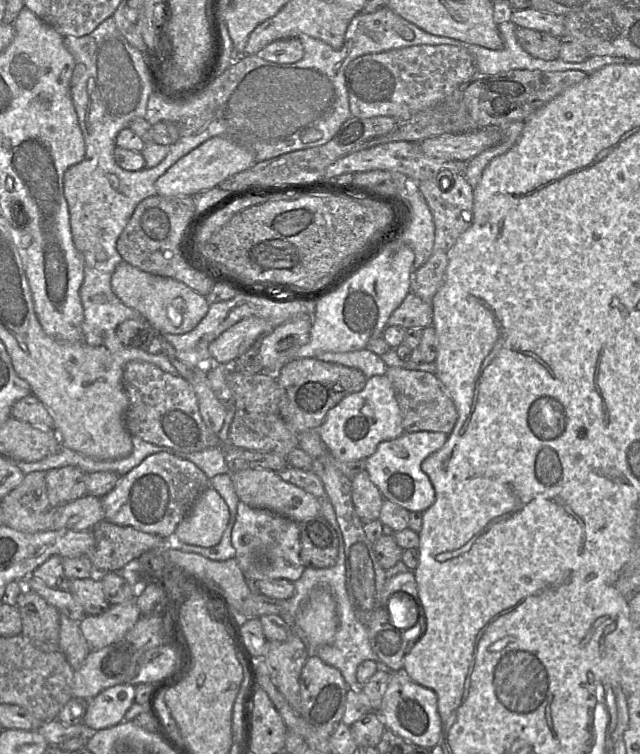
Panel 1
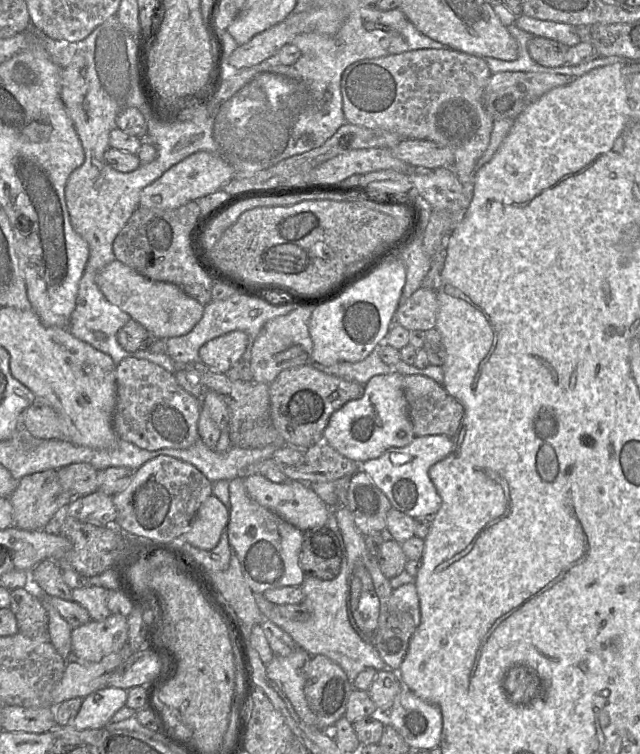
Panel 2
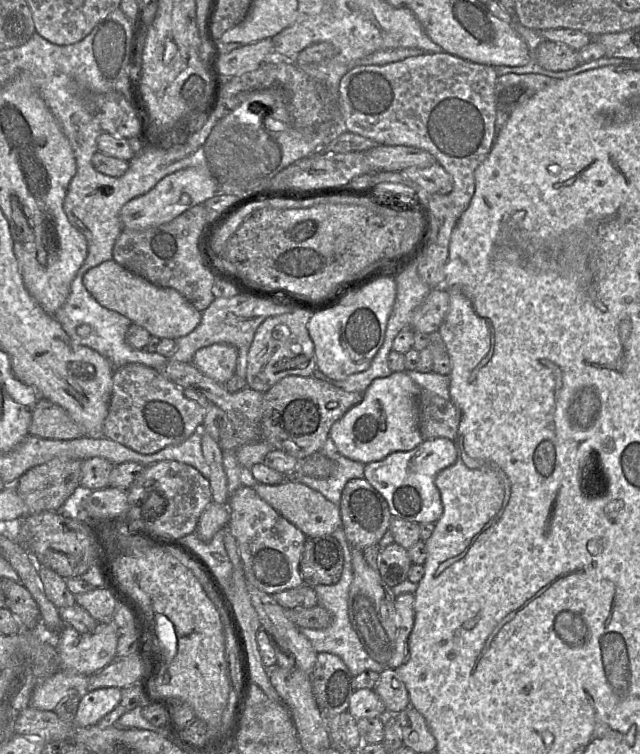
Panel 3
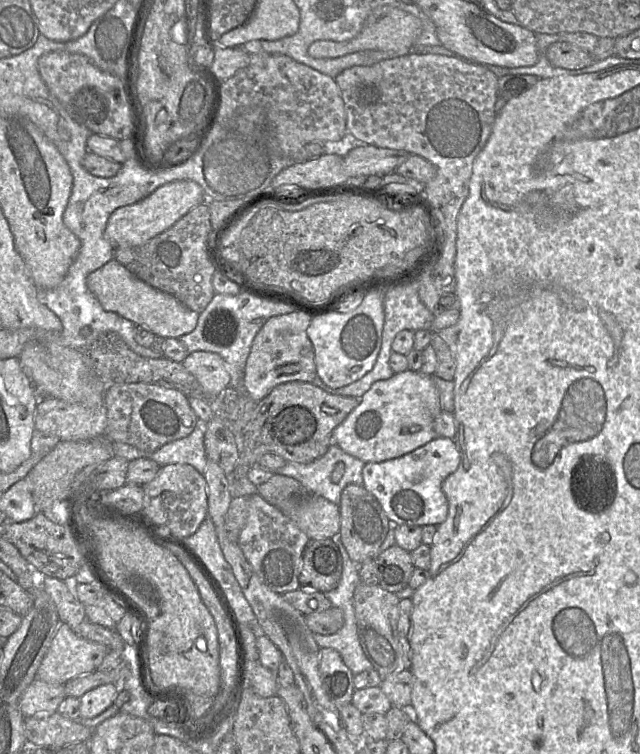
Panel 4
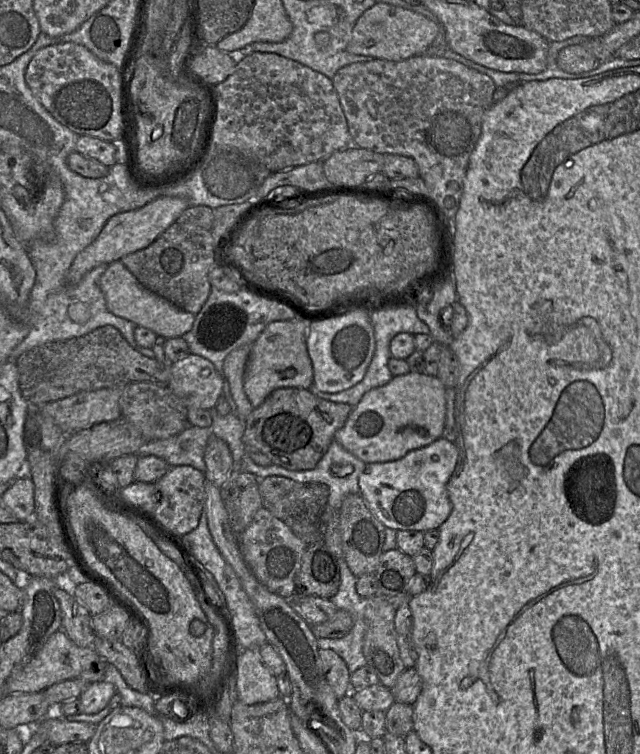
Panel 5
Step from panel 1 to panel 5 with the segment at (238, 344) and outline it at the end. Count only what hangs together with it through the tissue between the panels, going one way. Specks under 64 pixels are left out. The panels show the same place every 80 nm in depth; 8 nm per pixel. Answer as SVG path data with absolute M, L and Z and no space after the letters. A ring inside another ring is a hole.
M199 355L170 363L171 377L168 387L186 408L197 407L210 410L222 395L224 377L214 364Z

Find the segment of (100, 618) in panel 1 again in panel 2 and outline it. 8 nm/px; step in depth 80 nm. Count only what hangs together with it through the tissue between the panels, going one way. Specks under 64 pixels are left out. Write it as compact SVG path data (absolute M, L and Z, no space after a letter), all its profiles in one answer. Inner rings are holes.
M110 614L101 621L91 620L72 629L72 657L78 661L99 662L105 656L123 648L127 639L126 616Z

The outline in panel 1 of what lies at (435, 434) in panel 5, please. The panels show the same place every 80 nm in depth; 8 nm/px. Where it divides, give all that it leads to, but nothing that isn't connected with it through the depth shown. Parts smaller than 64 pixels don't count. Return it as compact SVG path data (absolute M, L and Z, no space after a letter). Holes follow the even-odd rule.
M386 374L367 378L364 388L346 395L331 408L318 428L326 448L336 460L341 461L366 459L376 451L379 443L395 439L404 432L402 413Z

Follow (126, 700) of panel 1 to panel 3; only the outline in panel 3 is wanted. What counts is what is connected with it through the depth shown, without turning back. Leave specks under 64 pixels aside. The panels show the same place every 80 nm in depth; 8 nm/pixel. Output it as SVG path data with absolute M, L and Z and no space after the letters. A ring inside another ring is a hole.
M116 687L99 688L87 692L80 699L78 711L73 721L76 728L96 725L121 701L121 689Z

